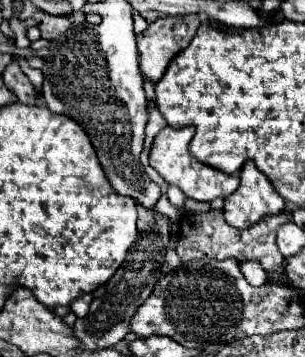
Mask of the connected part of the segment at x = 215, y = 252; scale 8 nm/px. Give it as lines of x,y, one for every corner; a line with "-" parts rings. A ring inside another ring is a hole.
211,209
209,213
189,213
183,217
181,221
181,233
177,239
177,255
181,261
191,261
191,259
227,259
227,257
235,257
239,261
259,261
263,265
263,269
267,269
271,281
281,281
283,273
281,273
281,261
283,255
277,249
275,243
275,235
277,229
287,223
285,213
279,215
271,215
261,219
257,225
251,225
249,229
235,229
231,225
225,223
223,211

